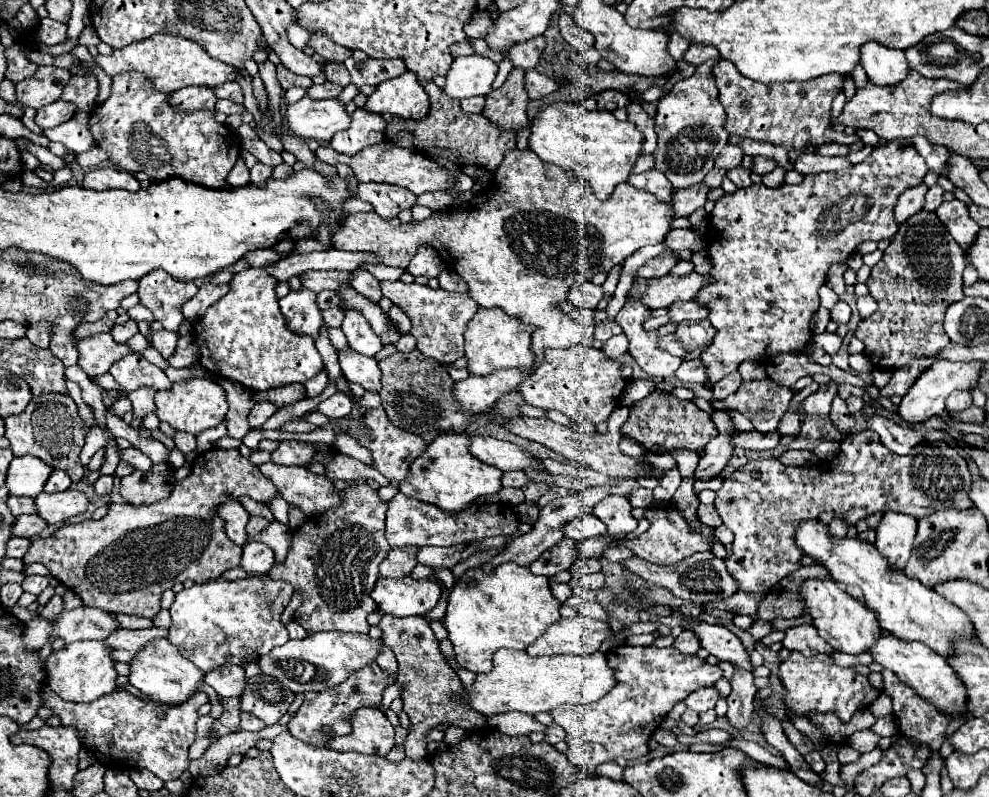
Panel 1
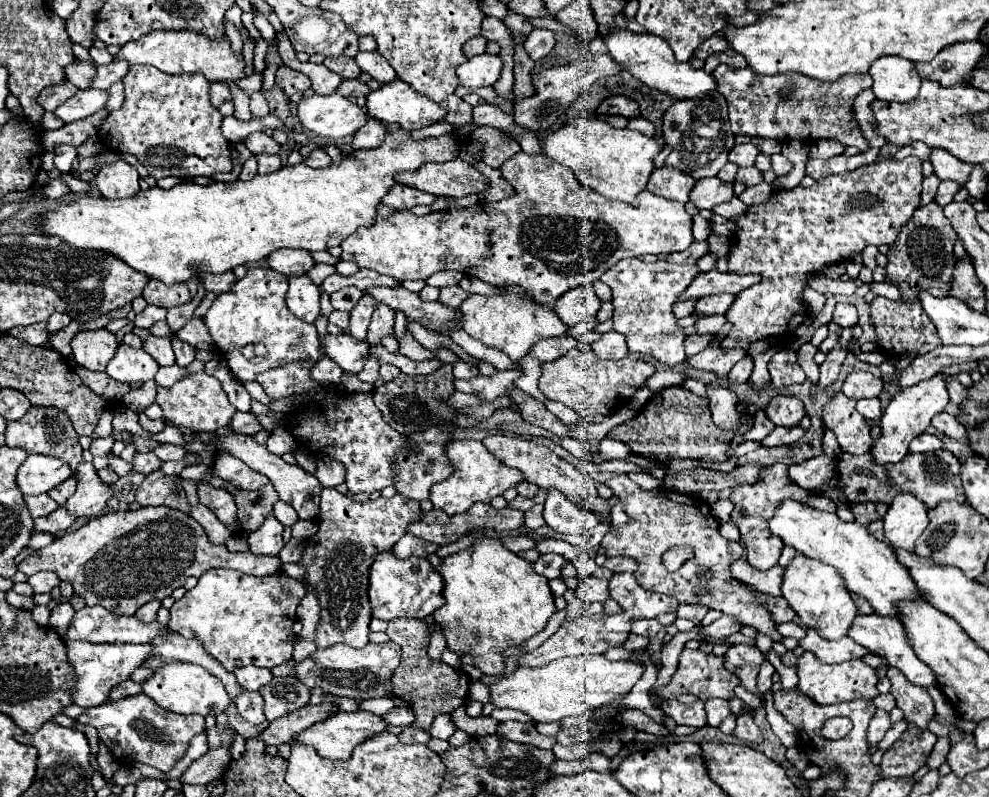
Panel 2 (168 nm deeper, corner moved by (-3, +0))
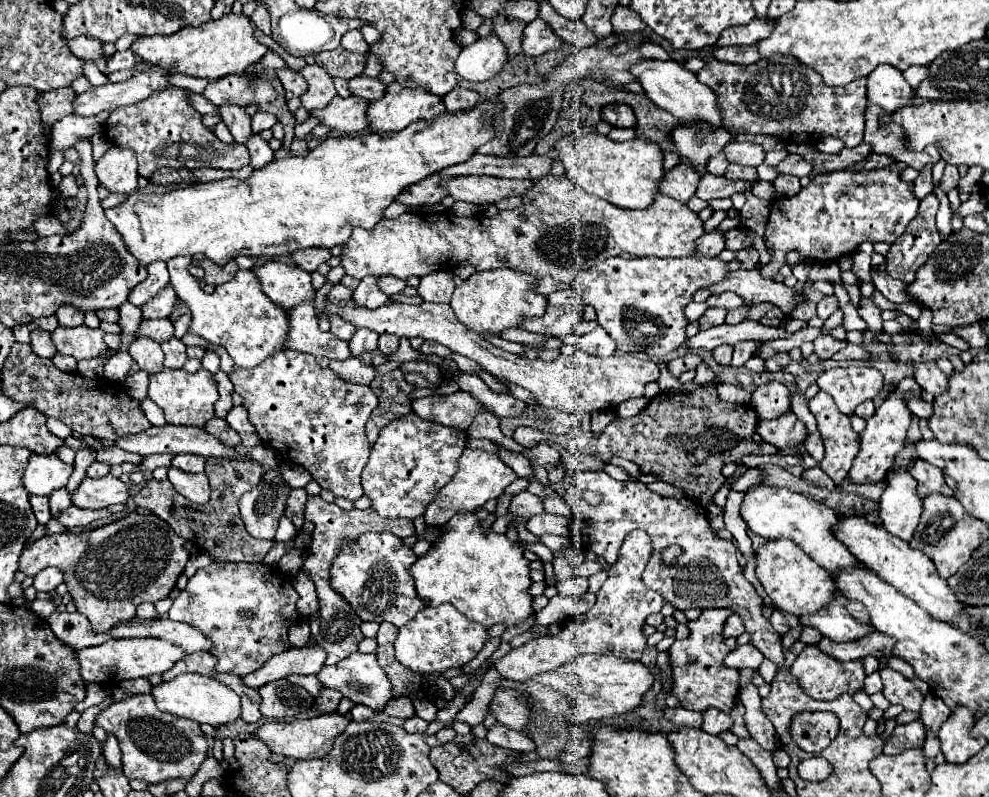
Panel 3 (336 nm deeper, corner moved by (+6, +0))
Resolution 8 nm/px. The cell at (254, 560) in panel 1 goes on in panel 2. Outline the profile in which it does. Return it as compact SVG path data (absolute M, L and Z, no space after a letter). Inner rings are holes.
M269 516L267 522L261 524L261 528L247 538L251 546L249 550L257 556L277 556L285 546L281 534L283 534L283 524L277 518Z

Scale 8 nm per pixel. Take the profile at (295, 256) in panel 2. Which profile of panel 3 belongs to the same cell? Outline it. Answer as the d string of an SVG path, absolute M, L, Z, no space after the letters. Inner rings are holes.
M308 248L308 250L298 250L296 254L292 254L292 260L296 266L314 272L322 262L326 262L330 258L330 250L328 248Z

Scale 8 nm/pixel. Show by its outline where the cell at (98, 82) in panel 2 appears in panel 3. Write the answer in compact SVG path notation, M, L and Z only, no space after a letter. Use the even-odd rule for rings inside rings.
M124 50L124 52L116 52L110 60L108 60L108 70L110 72L116 72L116 70L130 70L132 66L138 66L140 62L140 56L134 54L132 50Z

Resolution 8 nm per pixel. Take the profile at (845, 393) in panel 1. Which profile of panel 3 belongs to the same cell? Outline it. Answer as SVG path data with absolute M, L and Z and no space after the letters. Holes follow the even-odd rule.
M868 364L826 370L816 382L820 390L828 392L834 398L840 412L846 416L852 416L858 404L876 398L884 386L882 372Z

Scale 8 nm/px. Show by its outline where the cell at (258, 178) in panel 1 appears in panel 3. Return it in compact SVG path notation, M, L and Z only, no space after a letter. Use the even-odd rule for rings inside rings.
M252 134L250 138L248 138L248 150L250 150L250 158L252 158L252 168L262 168L262 166L266 166L268 162L272 162L272 148L268 146L268 142L266 140L262 140L262 136L260 134Z

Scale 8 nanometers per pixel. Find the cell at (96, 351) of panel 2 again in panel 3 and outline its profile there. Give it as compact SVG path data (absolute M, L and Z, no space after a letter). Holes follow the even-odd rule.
M84 324L76 328L58 326L52 334L52 342L56 350L76 360L98 358L106 350L106 344L102 338L104 338L102 328L88 328Z

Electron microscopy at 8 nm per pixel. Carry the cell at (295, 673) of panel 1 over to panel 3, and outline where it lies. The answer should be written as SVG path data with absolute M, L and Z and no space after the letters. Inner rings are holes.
M354 652L346 660L338 662L336 666L324 666L324 670L318 672L318 678L320 678L320 682L324 686L336 688L346 698L350 698L352 702L364 704L364 706L368 706L372 710L384 710L388 706L388 702L394 698L392 684L388 680L388 676L384 674L384 670L378 666L376 654L360 654L360 652Z

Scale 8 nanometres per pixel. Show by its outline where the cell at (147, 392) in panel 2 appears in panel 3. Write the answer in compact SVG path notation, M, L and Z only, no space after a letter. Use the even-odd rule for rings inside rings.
M146 336L134 338L130 348L128 348L128 354L148 374L156 374L156 372L160 372L164 368L164 364L162 364L164 362L164 352L162 352L160 344L154 342L152 338L146 338Z

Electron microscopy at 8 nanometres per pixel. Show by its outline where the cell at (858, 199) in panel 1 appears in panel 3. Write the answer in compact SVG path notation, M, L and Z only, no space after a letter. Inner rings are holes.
M892 162L880 170L842 170L826 176L816 174L812 182L792 198L772 202L772 212L766 224L766 238L774 248L772 260L760 266L762 274L774 278L786 264L786 254L796 250L802 258L812 258L826 264L840 256L848 256L862 242L894 244L906 226L918 214L918 198L912 192L912 182L902 180L904 166Z

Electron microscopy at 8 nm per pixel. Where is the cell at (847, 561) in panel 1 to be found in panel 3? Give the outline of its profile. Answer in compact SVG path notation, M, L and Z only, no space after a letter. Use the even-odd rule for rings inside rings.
M758 484L744 492L744 500L740 504L740 516L746 522L748 530L762 538L790 538L794 540L814 562L826 568L830 574L836 574L842 568L858 566L860 562L850 554L850 550L840 544L832 534L832 524L838 522L834 510L830 510L824 502L816 502L814 498L802 496L798 492L786 492L784 488Z

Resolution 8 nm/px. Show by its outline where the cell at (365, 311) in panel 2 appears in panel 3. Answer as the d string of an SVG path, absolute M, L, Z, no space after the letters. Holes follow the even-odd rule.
M366 276L364 280L360 280L352 298L354 298L354 302L360 302L360 306L368 306L368 308L384 306L388 302L388 296L378 288L376 276Z

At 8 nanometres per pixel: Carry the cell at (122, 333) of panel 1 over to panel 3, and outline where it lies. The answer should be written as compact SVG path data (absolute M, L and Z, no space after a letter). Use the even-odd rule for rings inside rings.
M170 284L164 286L148 304L142 306L142 316L144 318L168 318L174 308L176 298L178 296L176 296L174 288Z

